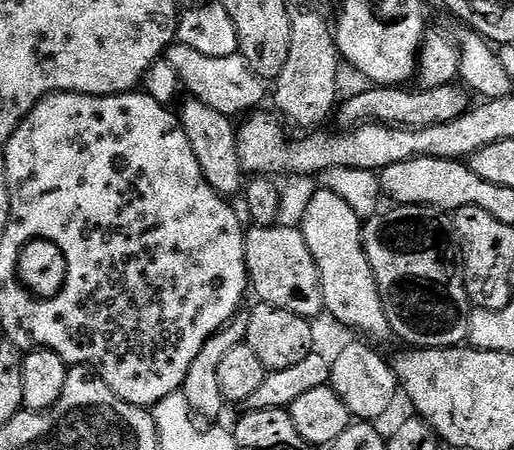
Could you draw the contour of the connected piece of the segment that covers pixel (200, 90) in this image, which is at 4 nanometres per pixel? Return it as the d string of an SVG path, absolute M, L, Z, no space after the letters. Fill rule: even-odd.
M175 44L167 48L164 60L168 64L172 64L172 68L176 68L185 93L190 93L187 95L193 96L199 102L208 104L208 108L221 114L246 116L257 111L261 107L258 105L265 98L267 101L267 79L252 72L248 60L244 60L242 54L236 53L227 58L224 56L203 56L201 52L195 52L193 48Z

